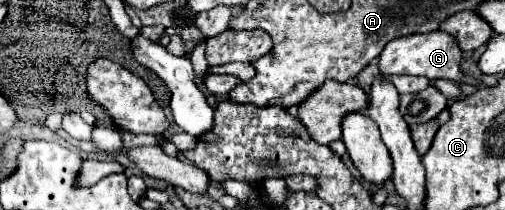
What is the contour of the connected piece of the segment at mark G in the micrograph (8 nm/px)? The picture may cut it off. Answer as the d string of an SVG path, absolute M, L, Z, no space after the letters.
M432 31L426 35L406 35L400 39L392 39L384 51L380 53L380 73L382 75L422 75L430 81L434 79L454 79L462 81L460 73L460 61L462 51L456 43L456 39L450 33L444 31Z

